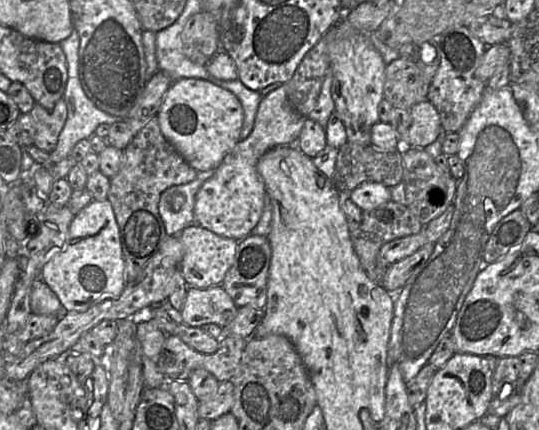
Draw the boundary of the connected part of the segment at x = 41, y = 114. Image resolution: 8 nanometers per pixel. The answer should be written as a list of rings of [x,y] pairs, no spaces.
[[[64,99],[58,100],[52,109],[46,109],[35,102],[29,114],[35,126],[33,144],[39,149],[51,152],[67,119],[67,106]]]

